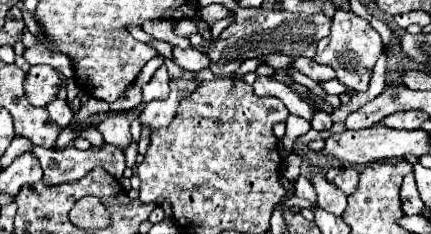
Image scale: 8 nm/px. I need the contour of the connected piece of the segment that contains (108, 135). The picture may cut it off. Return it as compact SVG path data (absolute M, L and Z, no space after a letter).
M122 113L118 115L108 115L102 123L98 123L98 131L102 133L104 141L110 145L116 145L120 149L126 149L128 143L132 141L130 135L130 119Z

